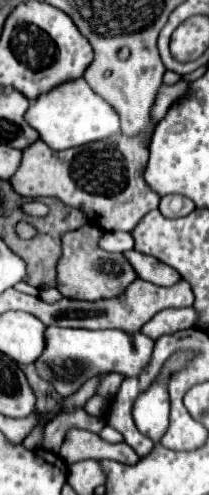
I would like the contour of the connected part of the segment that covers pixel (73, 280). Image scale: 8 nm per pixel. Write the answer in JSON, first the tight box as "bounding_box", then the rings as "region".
{"bounding_box":[57,224,139,302],"region":[[[87,224],[63,236],[63,256],[59,260],[59,272],[57,272],[59,286],[57,288],[65,298],[87,300],[87,302],[95,302],[103,298],[117,298],[127,290],[131,282],[139,278],[123,254],[113,254],[99,246],[101,238],[103,238],[103,230],[93,224]]]}

